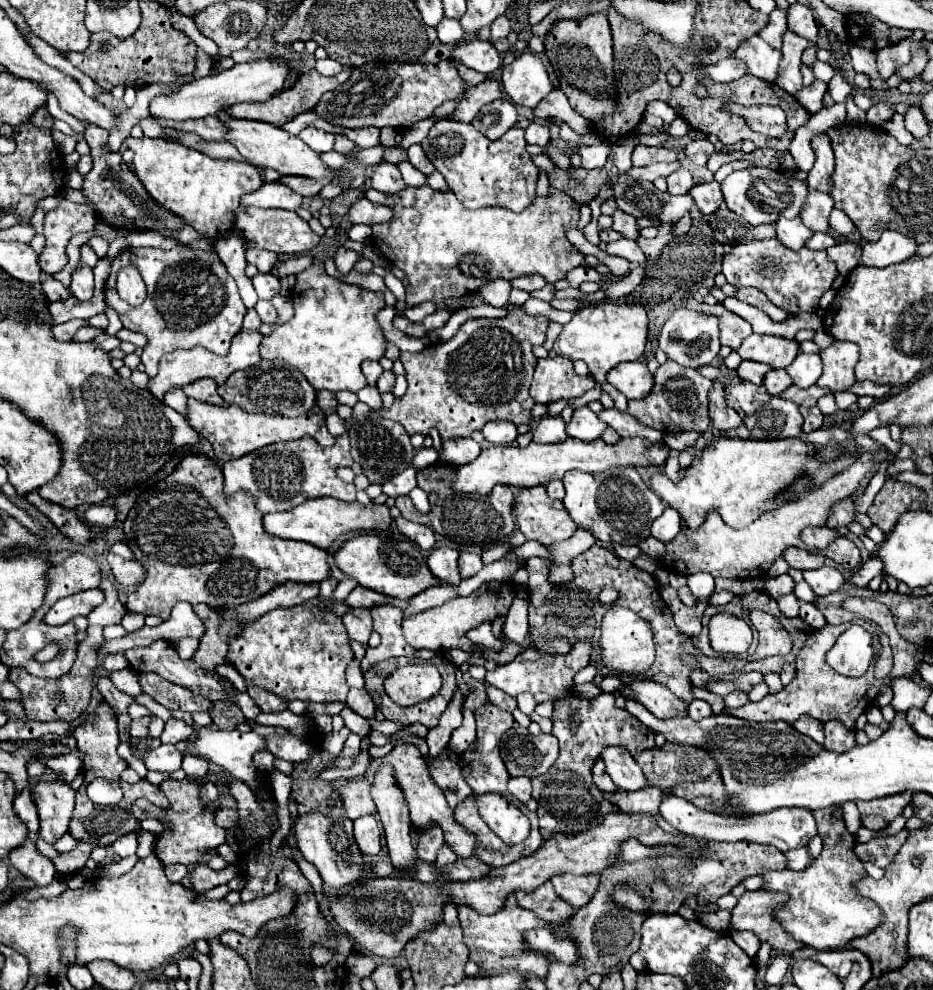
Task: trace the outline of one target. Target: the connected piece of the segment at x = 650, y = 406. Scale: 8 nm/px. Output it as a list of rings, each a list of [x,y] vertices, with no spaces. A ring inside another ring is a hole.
[[[667,359],[655,373],[655,385],[651,393],[643,399],[629,401],[627,413],[645,425],[651,425],[663,433],[683,433],[683,431],[707,431],[711,421],[707,415],[707,395],[713,381],[703,377],[699,369],[681,367]]]

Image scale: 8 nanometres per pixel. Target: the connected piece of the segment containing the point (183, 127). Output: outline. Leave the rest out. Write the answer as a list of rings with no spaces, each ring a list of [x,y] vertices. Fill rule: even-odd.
[[[205,117],[199,121],[161,121],[161,119],[157,121],[163,127],[175,127],[179,131],[193,131],[207,141],[225,141],[225,135],[227,135],[227,127],[223,125],[223,121],[219,121],[219,117]]]

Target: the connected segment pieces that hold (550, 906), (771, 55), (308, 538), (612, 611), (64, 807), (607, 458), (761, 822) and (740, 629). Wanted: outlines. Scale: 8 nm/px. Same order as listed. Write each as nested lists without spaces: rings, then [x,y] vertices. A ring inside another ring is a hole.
[[[549,881],[531,893],[515,893],[515,899],[519,907],[533,911],[541,921],[549,925],[563,923],[573,915],[573,907],[553,891]]]
[[[753,35],[745,39],[731,53],[731,57],[743,61],[747,65],[747,73],[765,81],[775,81],[775,77],[779,75],[779,61],[783,59],[783,53],[779,49],[773,49],[759,35]]]
[[[331,497],[307,499],[305,503],[297,505],[295,509],[263,517],[263,527],[271,537],[305,541],[319,549],[329,549],[329,545],[345,531],[355,531],[355,529],[385,531],[385,529],[389,529],[389,525],[391,525],[391,515],[389,515],[387,505],[361,505],[357,501],[345,503],[345,501],[335,501]]]
[[[611,605],[601,623],[601,659],[613,673],[643,675],[649,671],[655,659],[653,634],[649,622],[641,619],[629,608]]]
[[[41,781],[33,785],[31,797],[39,811],[39,833],[47,843],[53,843],[67,831],[75,807],[75,791],[61,781]]]
[[[567,439],[563,443],[539,445],[529,443],[527,447],[517,445],[491,445],[481,451],[481,455],[467,465],[455,467],[455,481],[451,489],[459,493],[479,493],[487,495],[495,485],[511,485],[517,489],[527,489],[535,485],[547,485],[551,479],[563,479],[563,475],[571,469],[599,473],[607,471],[615,465],[661,465],[669,457],[669,447],[661,443],[649,443],[647,439],[621,439],[615,445],[607,445],[603,439],[585,443],[579,439]]]
[[[667,795],[667,797],[663,797],[659,811],[661,811],[663,819],[681,833],[705,837],[709,841],[755,841],[755,843],[773,845],[783,853],[789,849],[795,849],[795,847],[807,847],[807,843],[817,835],[817,821],[815,821],[811,809],[793,807],[793,809],[775,809],[771,813],[751,815],[751,817],[717,817],[715,813],[697,809],[695,805],[691,805],[685,799]]]
[[[717,613],[709,621],[709,639],[715,651],[741,655],[751,645],[751,629],[743,619],[735,615]]]

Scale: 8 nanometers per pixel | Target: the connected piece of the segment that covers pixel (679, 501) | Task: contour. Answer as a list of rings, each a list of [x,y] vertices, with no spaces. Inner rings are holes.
[[[717,437],[705,445],[701,455],[689,467],[679,469],[677,481],[665,471],[655,471],[651,475],[651,491],[661,497],[665,505],[675,507],[691,529],[703,525],[707,513],[713,511],[719,513],[727,525],[749,525],[759,513],[785,499],[787,485],[791,485],[799,473],[807,473],[813,485],[819,485],[855,461],[853,455],[841,455],[837,461],[823,465],[815,459],[815,451],[815,445],[805,443],[799,437],[775,441]]]

